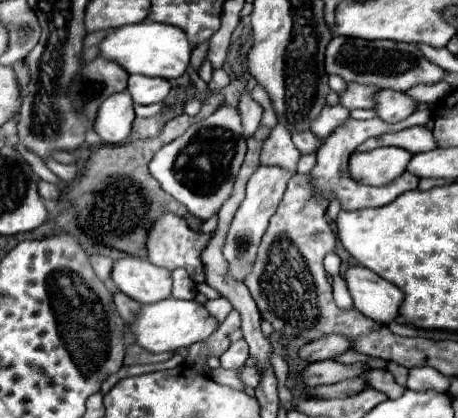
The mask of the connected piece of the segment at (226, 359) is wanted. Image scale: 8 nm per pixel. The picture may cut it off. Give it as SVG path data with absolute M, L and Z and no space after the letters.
M241 338L237 342L233 342L227 352L221 354L221 368L239 368L245 364L245 360L249 358L249 346L247 342Z

